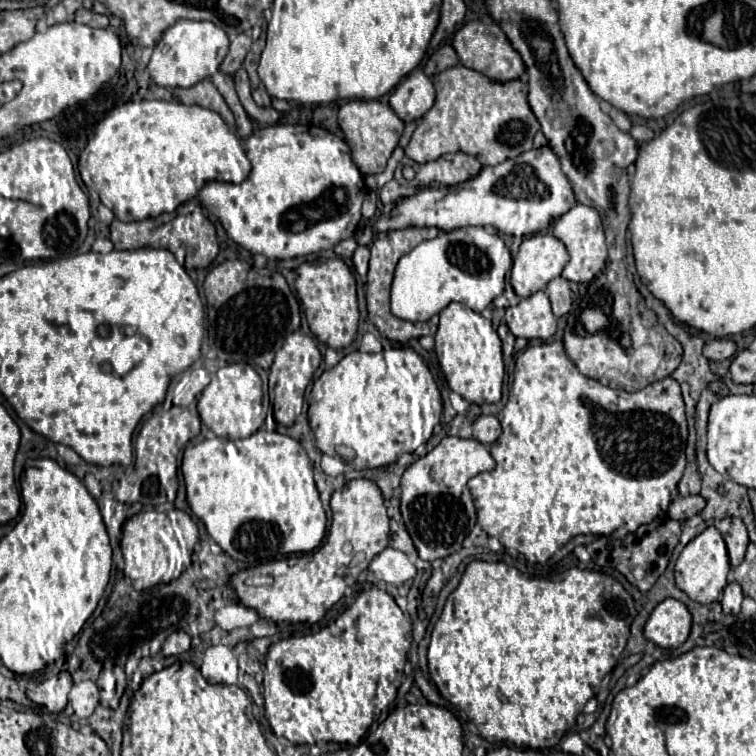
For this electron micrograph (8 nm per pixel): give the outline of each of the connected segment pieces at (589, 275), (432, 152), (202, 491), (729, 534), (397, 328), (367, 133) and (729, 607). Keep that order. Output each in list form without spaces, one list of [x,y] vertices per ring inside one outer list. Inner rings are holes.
[[[576,204],[570,212],[566,212],[564,216],[560,216],[554,222],[552,234],[564,242],[564,246],[570,254],[570,262],[566,264],[562,278],[566,278],[570,282],[590,282],[604,268],[604,264],[606,264],[606,238],[604,238],[604,228],[602,228],[600,214],[596,212],[596,208]]]
[[[466,66],[448,68],[436,74],[432,82],[436,86],[436,102],[424,114],[406,146],[406,156],[414,162],[424,164],[448,152],[466,152],[478,158],[482,166],[494,166],[532,148],[540,124],[526,100],[526,82],[522,90],[522,80],[500,84]]]
[[[258,430],[244,440],[202,440],[184,450],[182,476],[186,482],[188,504],[204,522],[212,540],[228,556],[242,560],[248,566],[278,560],[294,552],[310,552],[320,546],[326,534],[326,512],[312,476],[312,462],[302,444],[290,436]]]
[[[722,518],[716,522],[716,528],[720,530],[720,534],[724,536],[724,542],[728,546],[728,556],[730,556],[730,564],[738,566],[744,560],[746,554],[746,546],[748,546],[748,530],[744,526],[744,522],[740,518]]]
[[[404,228],[404,230],[390,230],[384,234],[378,234],[370,248],[370,270],[368,270],[368,282],[366,282],[366,300],[368,300],[368,318],[378,328],[378,332],[392,340],[392,342],[408,342],[412,338],[418,338],[420,332],[412,322],[404,322],[396,318],[390,310],[390,284],[394,276],[394,268],[398,260],[408,254],[412,248],[416,248],[420,242],[430,240],[438,234],[436,228]]]
[[[350,100],[344,102],[338,110],[338,124],[346,136],[346,142],[352,150],[352,160],[358,164],[362,174],[378,174],[386,168],[386,162],[392,150],[398,146],[398,140],[404,132],[404,122],[400,116],[380,100]]]
[[[730,582],[724,588],[724,594],[722,594],[722,610],[726,614],[738,614],[740,606],[742,606],[742,600],[744,600],[744,594],[742,594],[740,584],[738,582]]]

